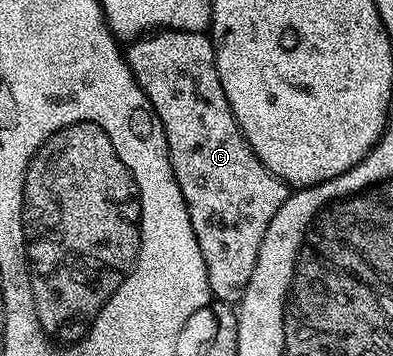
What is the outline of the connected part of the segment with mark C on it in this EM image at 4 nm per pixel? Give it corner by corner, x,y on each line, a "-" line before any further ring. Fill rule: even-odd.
176,28
154,30
131,39
127,44
130,45
124,48
126,65
132,70
140,90
144,90
166,135
174,177
180,186
180,194
184,194
200,254
204,254
211,297
220,304
237,305
252,278
252,270
256,270
260,242
264,242
264,234
268,234
268,224
276,218
280,206
284,206
291,189
272,174
256,156
252,146
248,146
224,94
224,86
216,70
214,41
206,32
186,32

